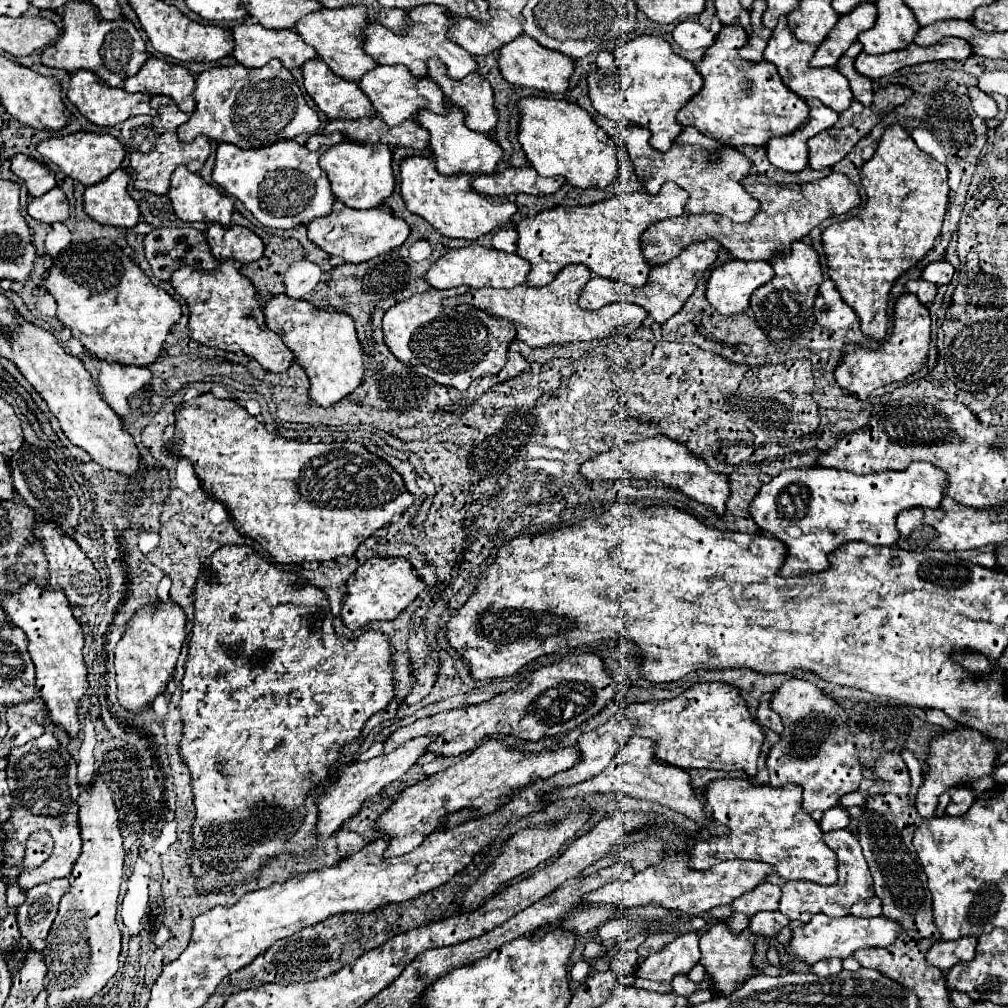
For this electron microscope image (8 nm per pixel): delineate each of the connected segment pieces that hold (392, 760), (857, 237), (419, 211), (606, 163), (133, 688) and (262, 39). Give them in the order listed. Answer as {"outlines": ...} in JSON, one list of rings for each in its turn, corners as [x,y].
{"outlines":[[[[413,738],[409,742],[405,742],[403,746],[399,746],[397,750],[393,750],[391,754],[381,754],[377,758],[371,758],[367,762],[351,762],[345,764],[341,770],[341,778],[335,786],[331,786],[331,790],[327,790],[323,796],[319,796],[317,800],[317,808],[319,808],[319,822],[317,822],[317,832],[327,838],[333,832],[337,832],[343,822],[347,818],[351,818],[353,814],[359,812],[361,804],[369,798],[381,792],[383,786],[387,786],[393,780],[399,780],[415,762],[419,756],[423,756],[427,752],[429,740],[427,738]]],[[[895,124],[879,138],[875,156],[863,164],[861,184],[867,194],[861,212],[845,222],[831,224],[821,238],[829,278],[859,316],[861,332],[881,342],[889,328],[887,308],[895,280],[931,252],[941,232],[949,194],[947,168],[919,150],[913,138]]],[[[409,156],[401,162],[401,194],[409,212],[425,218],[437,232],[449,238],[475,242],[491,230],[509,222],[517,206],[501,196],[483,196],[471,188],[469,176],[441,176],[435,162],[421,156]]],[[[525,98],[519,102],[519,142],[529,164],[539,176],[563,176],[577,188],[607,188],[617,180],[617,156],[613,140],[599,128],[591,114],[567,100]]],[[[159,602],[135,612],[135,616],[129,620],[125,636],[117,642],[114,650],[117,698],[125,710],[139,714],[165,690],[185,638],[185,614],[175,602]]],[[[239,24],[233,28],[233,40],[235,40],[235,50],[233,58],[243,64],[243,66],[265,66],[269,60],[277,58],[283,62],[285,68],[301,68],[303,62],[317,58],[317,52],[303,42],[303,38],[293,32],[293,30],[269,30],[263,28],[261,24]]]]}

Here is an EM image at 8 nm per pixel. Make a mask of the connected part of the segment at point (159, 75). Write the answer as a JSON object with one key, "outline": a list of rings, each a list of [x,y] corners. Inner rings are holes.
{"outline":[[[149,58],[135,76],[129,76],[125,80],[123,88],[129,94],[143,92],[151,96],[153,94],[169,96],[185,114],[191,114],[197,106],[193,100],[193,88],[195,88],[193,74],[183,66],[161,58]]]}

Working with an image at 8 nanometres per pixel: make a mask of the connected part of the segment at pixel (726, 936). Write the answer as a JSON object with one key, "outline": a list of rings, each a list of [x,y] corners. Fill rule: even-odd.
{"outline":[[[719,922],[719,924],[713,924],[707,932],[703,932],[703,936],[701,936],[701,964],[705,966],[707,974],[713,978],[717,994],[729,996],[731,992],[737,990],[739,984],[743,984],[747,978],[755,976],[757,972],[753,970],[751,960],[753,960],[753,942],[751,942],[749,930],[743,930],[739,936],[733,936],[729,932],[729,928],[723,922]]]}

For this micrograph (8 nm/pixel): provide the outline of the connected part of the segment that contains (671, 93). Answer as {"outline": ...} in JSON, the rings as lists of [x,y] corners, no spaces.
{"outline":[[[639,36],[639,38],[623,44],[615,52],[613,66],[607,68],[607,70],[597,68],[595,72],[591,72],[587,76],[587,82],[589,82],[589,98],[593,102],[593,108],[599,114],[603,114],[605,118],[611,118],[611,120],[625,118],[631,124],[637,124],[637,126],[643,126],[643,128],[651,130],[651,134],[653,134],[651,136],[651,146],[661,150],[661,152],[667,152],[671,148],[673,140],[683,130],[683,126],[677,122],[679,108],[703,88],[703,76],[697,72],[697,68],[687,58],[677,56],[669,48],[669,44],[659,36]]]}

